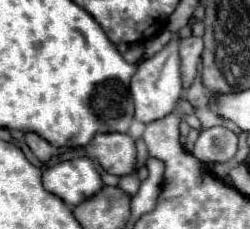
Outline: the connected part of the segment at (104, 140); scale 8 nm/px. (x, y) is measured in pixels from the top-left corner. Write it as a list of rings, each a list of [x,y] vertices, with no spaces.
[[[99,133],[85,147],[101,167],[111,175],[131,175],[135,173],[135,141],[127,133]]]

